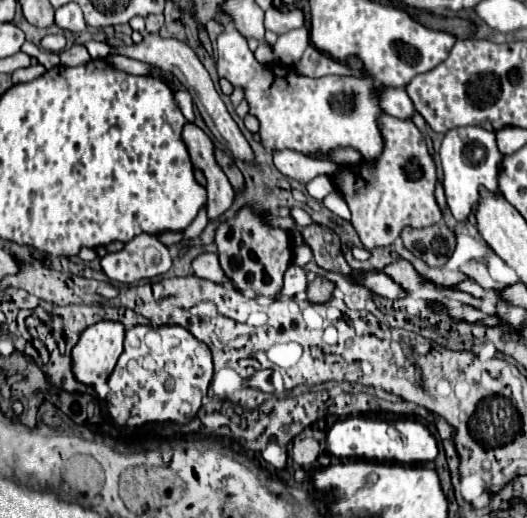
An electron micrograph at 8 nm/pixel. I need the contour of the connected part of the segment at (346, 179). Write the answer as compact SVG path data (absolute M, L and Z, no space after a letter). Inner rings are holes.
M387 114L379 116L379 126L385 140L383 154L375 162L343 168L335 174L337 188L345 194L351 208L353 228L367 250L393 244L405 226L425 228L441 220L441 210L433 194L437 180L435 164L427 152L423 134L411 120L399 120ZM361 178L365 178L365 188L359 188Z

